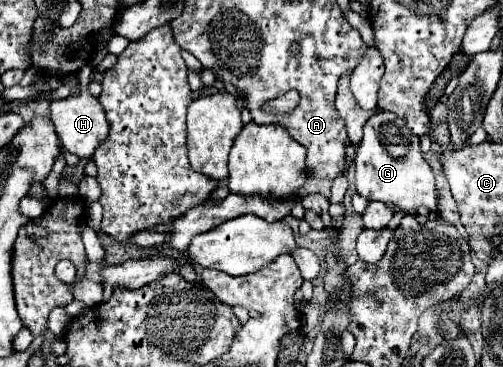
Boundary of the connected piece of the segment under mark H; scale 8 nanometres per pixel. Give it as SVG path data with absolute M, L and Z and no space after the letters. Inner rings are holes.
M88 62L78 72L77 77L80 82L80 94L72 94L68 98L62 100L52 100L50 102L50 118L56 126L58 138L62 142L62 148L70 154L76 154L78 158L90 158L94 154L94 150L108 138L108 120L104 116L104 110L98 102L98 98L94 98L88 92L88 84L92 74L92 64Z

